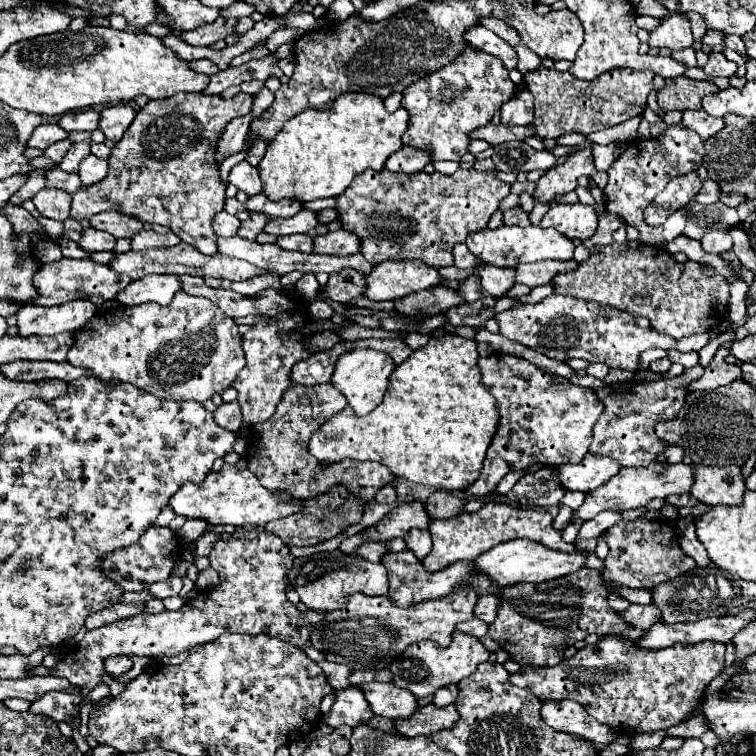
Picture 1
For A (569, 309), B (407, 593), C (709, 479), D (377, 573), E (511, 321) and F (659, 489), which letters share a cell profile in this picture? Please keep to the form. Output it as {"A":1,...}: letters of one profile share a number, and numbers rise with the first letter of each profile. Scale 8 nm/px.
{"A":1,"B":2,"C":3,"D":4,"E":1,"F":5}

